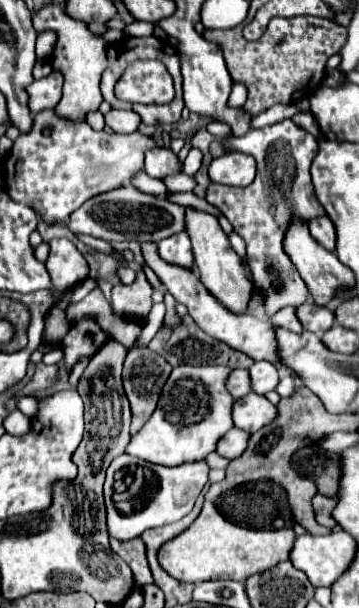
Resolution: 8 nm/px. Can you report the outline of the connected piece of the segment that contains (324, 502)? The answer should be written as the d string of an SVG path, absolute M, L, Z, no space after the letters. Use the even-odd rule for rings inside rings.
M323 495L313 497L313 511L315 511L315 519L317 519L319 525L323 525L323 527L337 525L331 517L331 511L333 511L335 503L337 503L335 497L323 497Z

